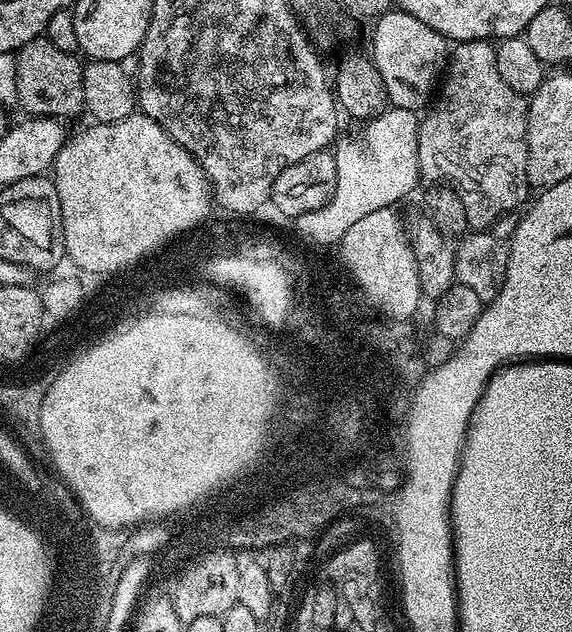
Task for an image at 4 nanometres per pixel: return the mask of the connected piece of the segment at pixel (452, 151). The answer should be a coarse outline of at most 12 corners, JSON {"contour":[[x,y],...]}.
{"contour":[[460,41],[418,167],[472,230],[528,200],[528,98]]}

